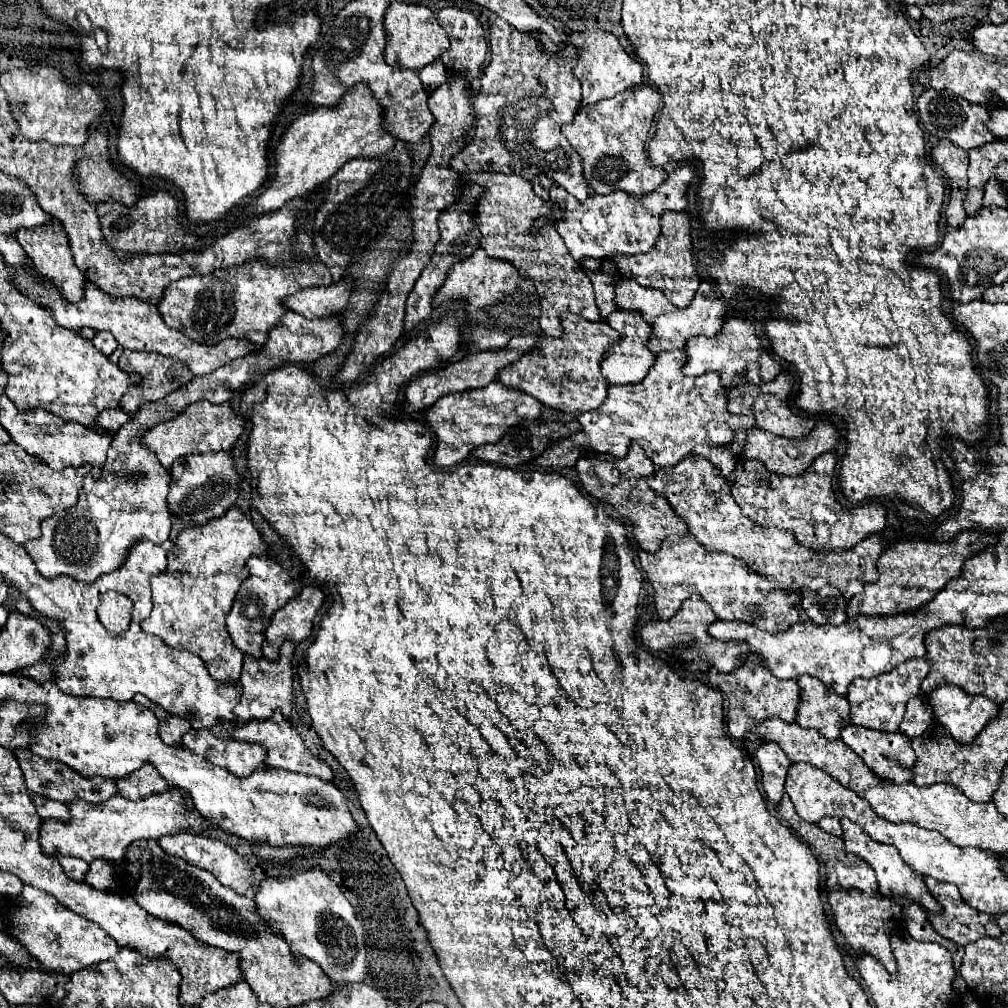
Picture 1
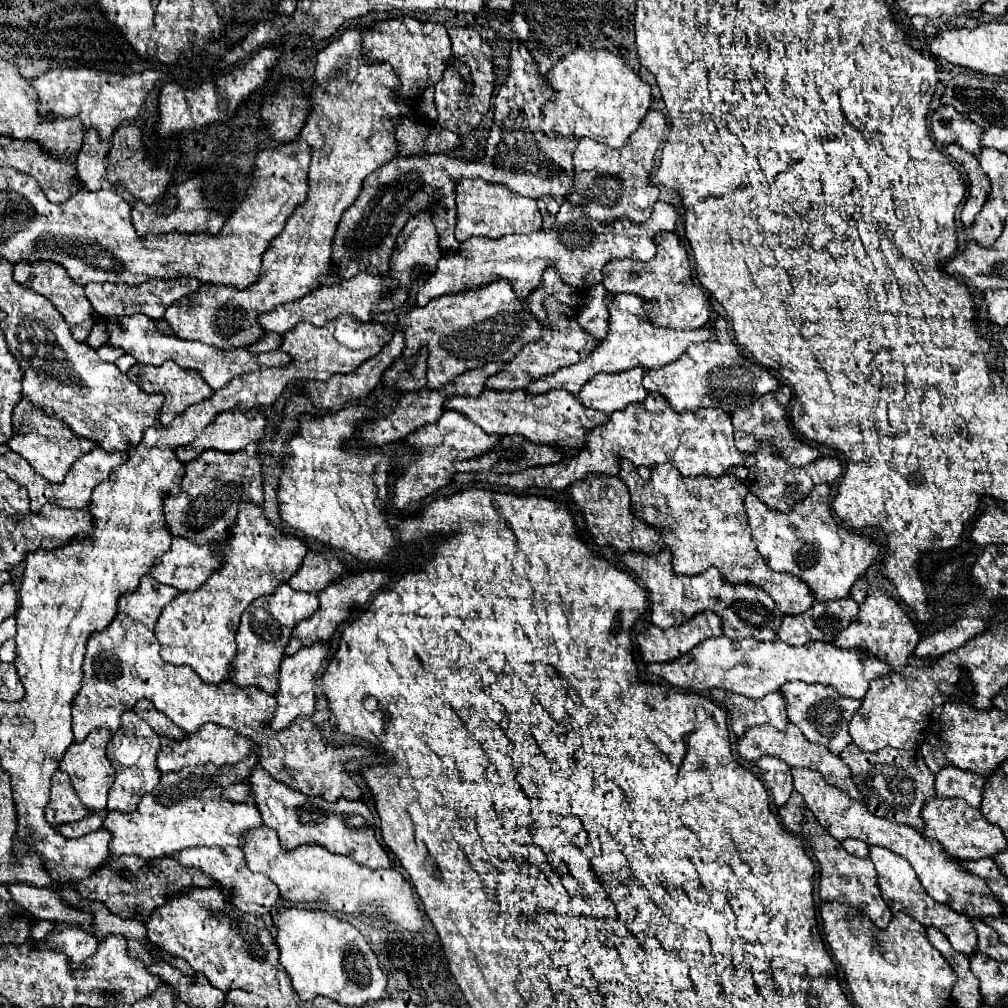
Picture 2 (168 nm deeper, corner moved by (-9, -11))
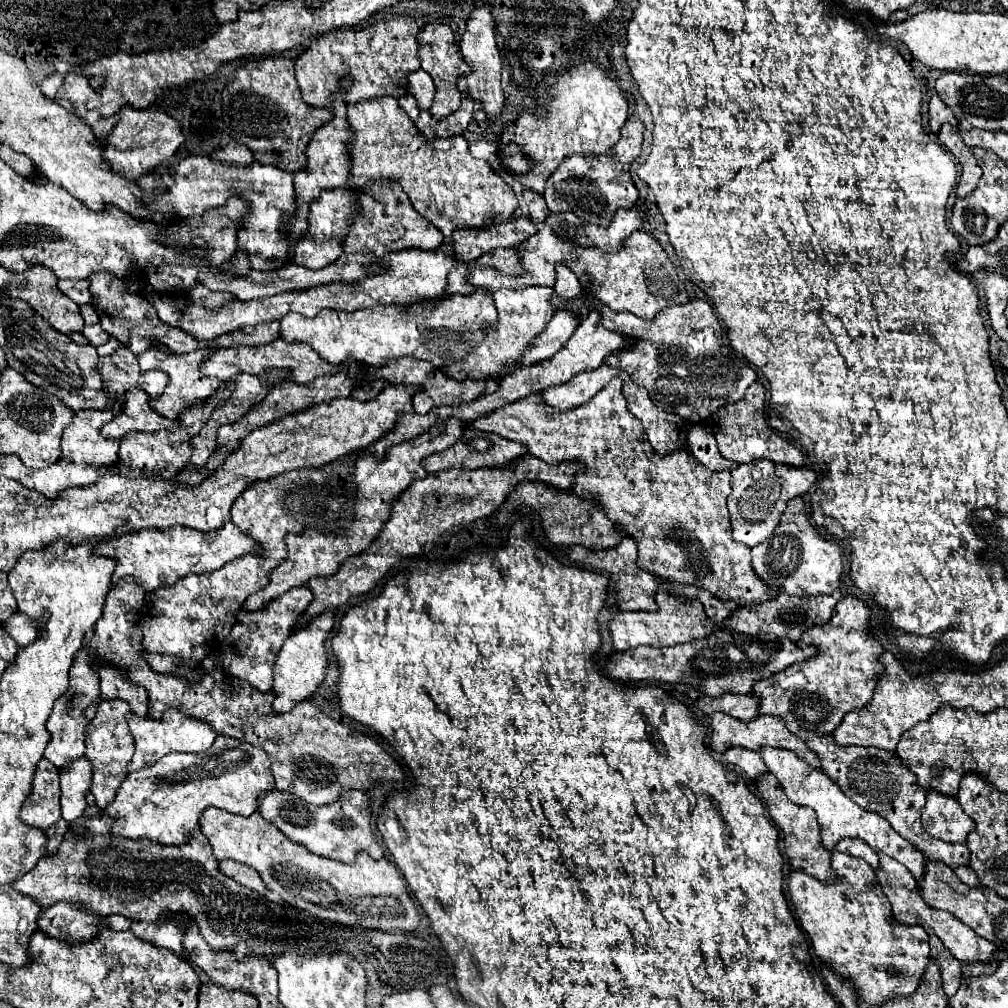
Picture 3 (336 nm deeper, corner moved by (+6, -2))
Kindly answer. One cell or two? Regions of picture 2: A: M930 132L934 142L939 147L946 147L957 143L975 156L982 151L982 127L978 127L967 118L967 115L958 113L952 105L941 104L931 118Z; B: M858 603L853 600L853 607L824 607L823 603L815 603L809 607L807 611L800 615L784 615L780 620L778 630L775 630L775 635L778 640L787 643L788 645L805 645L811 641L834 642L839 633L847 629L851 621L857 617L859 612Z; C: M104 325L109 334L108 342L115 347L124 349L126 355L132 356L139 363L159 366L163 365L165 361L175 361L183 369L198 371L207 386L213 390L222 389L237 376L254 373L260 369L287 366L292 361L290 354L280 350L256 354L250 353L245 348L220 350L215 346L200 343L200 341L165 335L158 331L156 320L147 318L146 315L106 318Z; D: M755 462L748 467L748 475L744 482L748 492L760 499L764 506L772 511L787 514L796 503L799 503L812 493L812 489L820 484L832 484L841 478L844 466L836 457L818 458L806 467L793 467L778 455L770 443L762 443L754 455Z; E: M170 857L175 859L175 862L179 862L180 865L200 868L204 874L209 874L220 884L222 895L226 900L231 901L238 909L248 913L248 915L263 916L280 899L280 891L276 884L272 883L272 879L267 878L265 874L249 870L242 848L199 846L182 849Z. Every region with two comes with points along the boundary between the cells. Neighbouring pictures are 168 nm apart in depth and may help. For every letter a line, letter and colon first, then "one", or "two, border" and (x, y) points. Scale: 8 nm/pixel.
A: one
B: one
C: one
D: one
E: one

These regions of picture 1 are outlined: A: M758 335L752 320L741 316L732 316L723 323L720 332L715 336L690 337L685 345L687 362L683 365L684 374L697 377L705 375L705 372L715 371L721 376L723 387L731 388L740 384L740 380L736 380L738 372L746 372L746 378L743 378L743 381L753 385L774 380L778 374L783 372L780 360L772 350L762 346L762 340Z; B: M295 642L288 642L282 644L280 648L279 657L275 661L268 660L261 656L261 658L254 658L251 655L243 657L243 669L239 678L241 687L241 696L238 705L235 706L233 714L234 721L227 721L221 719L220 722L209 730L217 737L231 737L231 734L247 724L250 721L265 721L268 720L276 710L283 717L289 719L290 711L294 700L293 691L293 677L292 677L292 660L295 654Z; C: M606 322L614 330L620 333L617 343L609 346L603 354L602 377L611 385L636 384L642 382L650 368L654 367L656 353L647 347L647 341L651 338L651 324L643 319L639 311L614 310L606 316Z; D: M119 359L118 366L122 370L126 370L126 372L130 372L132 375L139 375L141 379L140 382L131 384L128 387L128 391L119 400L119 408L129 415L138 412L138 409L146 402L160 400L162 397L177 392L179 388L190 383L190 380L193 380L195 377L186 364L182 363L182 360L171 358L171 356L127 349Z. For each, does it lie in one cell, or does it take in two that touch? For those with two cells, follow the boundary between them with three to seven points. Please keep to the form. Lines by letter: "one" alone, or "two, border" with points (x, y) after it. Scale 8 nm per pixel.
A: one
B: one
C: one
D: one

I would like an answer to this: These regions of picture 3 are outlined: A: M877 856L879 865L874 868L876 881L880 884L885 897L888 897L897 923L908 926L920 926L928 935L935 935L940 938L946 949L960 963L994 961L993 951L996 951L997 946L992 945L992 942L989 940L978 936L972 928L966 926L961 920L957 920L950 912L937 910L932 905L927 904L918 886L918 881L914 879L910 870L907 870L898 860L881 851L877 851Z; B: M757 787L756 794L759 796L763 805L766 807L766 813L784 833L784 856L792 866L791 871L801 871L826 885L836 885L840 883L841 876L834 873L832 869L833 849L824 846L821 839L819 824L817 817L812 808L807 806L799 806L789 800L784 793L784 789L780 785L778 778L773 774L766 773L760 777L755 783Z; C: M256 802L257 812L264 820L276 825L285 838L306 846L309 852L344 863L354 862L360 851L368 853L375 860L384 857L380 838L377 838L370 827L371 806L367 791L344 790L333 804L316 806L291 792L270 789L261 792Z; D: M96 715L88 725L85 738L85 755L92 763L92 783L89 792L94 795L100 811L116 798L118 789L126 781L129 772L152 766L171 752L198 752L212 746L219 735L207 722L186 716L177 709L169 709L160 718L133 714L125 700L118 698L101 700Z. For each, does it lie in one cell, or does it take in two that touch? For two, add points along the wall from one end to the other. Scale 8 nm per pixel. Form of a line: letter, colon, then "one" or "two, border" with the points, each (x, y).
A: one
B: one
C: one
D: two, border (131, 711), (126, 716), (134, 748), (131, 758), (127, 763), (129, 771)

